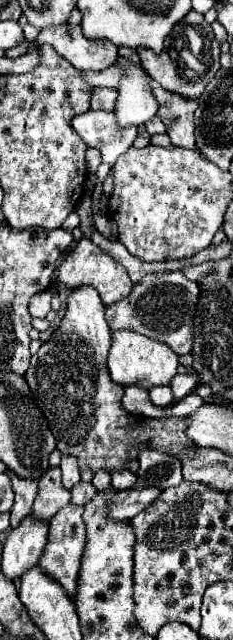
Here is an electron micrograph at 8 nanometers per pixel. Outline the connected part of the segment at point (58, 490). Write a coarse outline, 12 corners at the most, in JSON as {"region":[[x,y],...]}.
{"region":[[51,468],[39,480],[33,516],[49,522],[71,502],[61,470]]}

